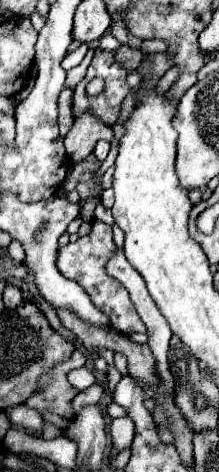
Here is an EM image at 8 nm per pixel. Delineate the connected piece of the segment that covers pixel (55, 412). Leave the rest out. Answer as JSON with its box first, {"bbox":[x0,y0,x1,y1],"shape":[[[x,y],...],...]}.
{"bbox":[26,350,86,430],"shape":[[[74,350],[68,362],[60,362],[54,366],[50,374],[40,378],[42,390],[34,392],[32,398],[26,400],[30,408],[34,408],[46,422],[66,430],[74,422],[72,398],[78,394],[76,388],[68,382],[68,372],[74,368],[82,368],[86,364],[86,356],[80,350]]]}

